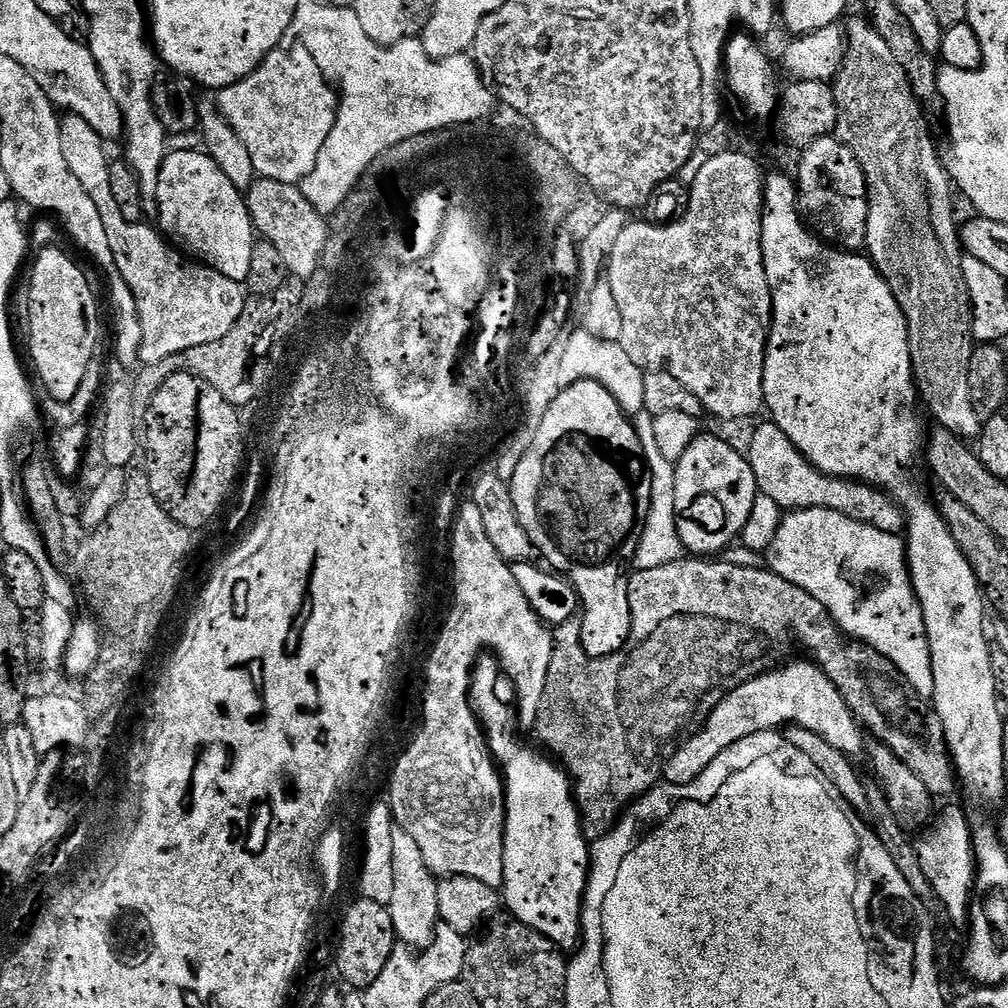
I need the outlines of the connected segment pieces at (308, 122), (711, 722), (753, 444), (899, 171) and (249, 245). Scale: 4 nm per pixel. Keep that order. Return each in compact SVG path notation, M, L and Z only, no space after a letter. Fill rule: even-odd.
M284 51L272 52L249 76L228 88L219 89L218 107L238 138L242 138L246 150L250 150L250 158L263 179L299 185L304 176L314 170L318 154L322 154L322 146L326 146L326 138L330 138L330 132L334 130L335 119L328 118L321 128L319 120L320 112L328 117L333 115L333 101L338 92L325 82L318 66L307 55L291 56ZM256 88L260 89L256 92ZM256 96L264 103L265 121L259 120ZM323 96L332 100L332 104L328 100L319 104Z
M803 659L777 666L771 672L746 681L738 686L738 690L725 696L722 703L708 715L708 719L703 721L701 728L704 729L689 735L669 758L662 773L663 779L668 779L675 786L691 786L698 774L709 771L713 767L712 763L724 751L727 753L732 749L734 742L742 742L742 738L750 738L750 734L780 730L787 725L804 727L808 732L818 734L830 742L834 750L849 758L860 756L865 751L866 741L860 722L848 709L848 703L832 679L820 669L820 665L811 659Z
M771 422L757 423L754 438L746 447L748 464L754 470L758 492L778 504L782 510L798 508L825 508L838 510L854 522L874 526L886 534L900 536L905 531L904 510L887 492L873 488L871 484L862 484L858 480L843 480L841 476L828 476L819 472L802 453L782 434L777 424Z
M867 19L852 20L846 25L846 43L842 49L844 61L840 64L840 71L834 77L832 89L834 90L834 98L838 102L838 122L836 123L835 137L851 150L854 158L858 158L858 162L864 171L866 178L866 186L868 187L868 210L867 210L867 242L865 249L870 257L872 264L880 271L882 278L890 286L890 290L894 294L894 298L898 302L898 306L902 310L902 314L908 323L908 345L910 346L910 358L912 359L912 374L916 382L919 395L922 397L922 404L932 411L932 416L939 427L952 432L954 435L961 438L979 437L982 425L982 419L974 410L974 403L970 398L970 362L974 351L974 339L972 336L972 306L970 294L967 292L966 280L962 274L963 255L960 247L960 237L958 235L958 220L952 217L952 192L954 196L954 185L948 175L948 169L945 161L940 160L940 156L936 153L936 144L932 141L932 136L928 133L928 124L924 121L926 115L925 109L914 98L910 82L906 78L906 74L902 70L902 66L898 66L898 58L894 58L890 46L886 46L884 39L878 34L878 30L874 30L874 26L868 23Z
M172 152L165 155L162 172L158 174L155 219L160 220L158 228L177 249L183 250L193 261L206 268L213 268L226 278L244 282L250 274L251 252L254 245L254 229L248 212L245 193L218 170L218 166L207 152Z

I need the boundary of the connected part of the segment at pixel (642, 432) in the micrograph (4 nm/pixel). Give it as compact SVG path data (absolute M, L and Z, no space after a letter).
M642 410L632 418L635 432L639 442L643 446L643 454L649 464L652 474L651 508L644 526L642 538L638 550L635 552L633 567L637 571L652 570L655 567L669 565L683 557L684 547L678 538L676 530L676 511L674 510L674 478L676 477L675 465L667 462L666 458L659 453L658 445L654 443L654 416L646 410Z

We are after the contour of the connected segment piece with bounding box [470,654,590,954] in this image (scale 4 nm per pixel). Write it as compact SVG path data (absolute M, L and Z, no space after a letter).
M485 654L476 662L472 674L470 699L477 717L488 737L488 748L504 777L504 886L502 904L509 908L515 919L526 926L538 930L546 938L556 943L561 952L568 954L579 945L582 939L582 921L584 918L584 892L588 888L588 870L590 867L590 844L585 840L580 824L580 810L573 795L573 782L555 759L549 758L543 751L535 752L527 748L516 737L518 716L500 701L498 693L492 689L492 660Z

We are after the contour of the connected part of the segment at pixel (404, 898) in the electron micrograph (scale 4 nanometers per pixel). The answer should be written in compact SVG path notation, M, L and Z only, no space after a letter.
M396 826L393 830L394 838L394 894L391 895L387 906L393 918L393 929L399 943L414 950L429 949L440 922L438 910L437 886L439 881L426 866L422 850L418 842Z

